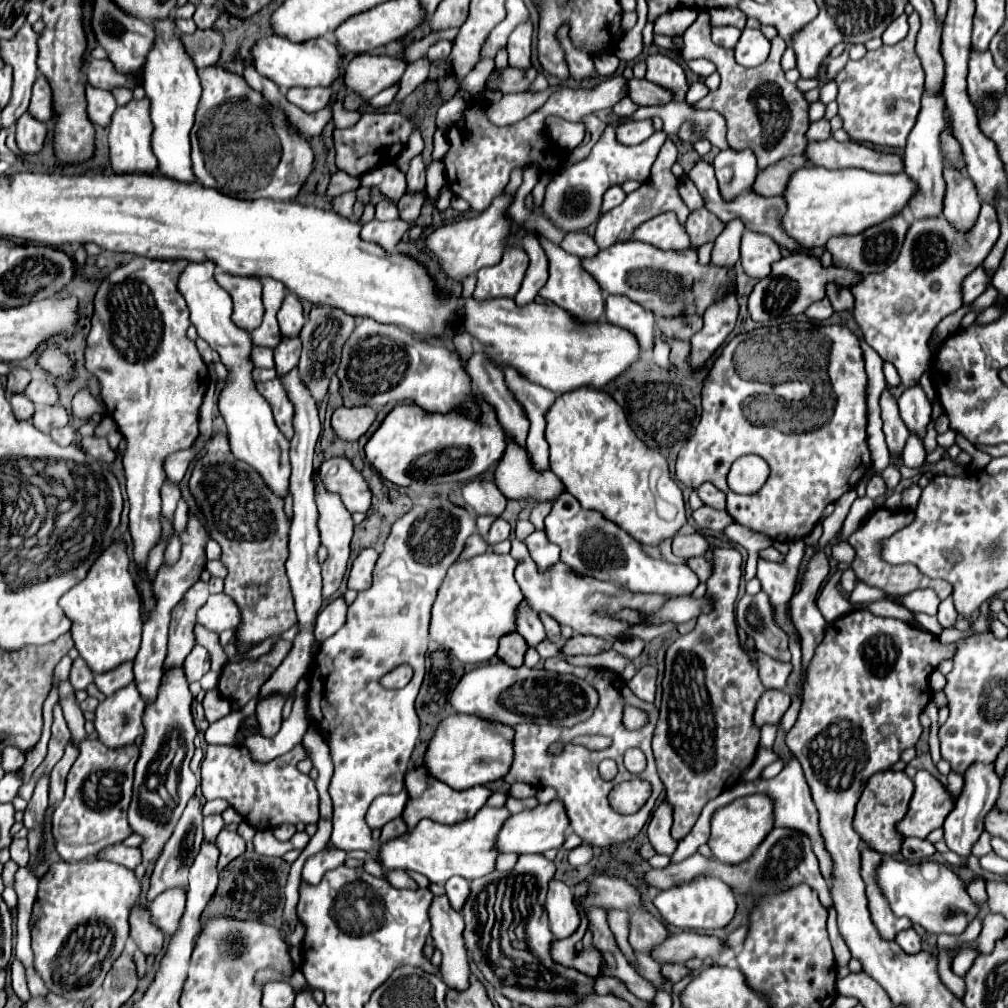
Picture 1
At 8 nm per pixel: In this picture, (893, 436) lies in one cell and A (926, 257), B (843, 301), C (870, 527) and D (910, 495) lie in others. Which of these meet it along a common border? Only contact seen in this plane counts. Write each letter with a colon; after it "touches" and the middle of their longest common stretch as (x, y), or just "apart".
A: touches (891, 394)
B: apart
C: apart
D: apart

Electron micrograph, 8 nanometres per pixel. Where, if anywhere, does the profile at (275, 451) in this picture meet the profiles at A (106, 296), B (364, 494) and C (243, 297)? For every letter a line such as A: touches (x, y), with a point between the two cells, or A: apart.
A: touches (182, 294)
B: apart
C: touches (232, 304)

